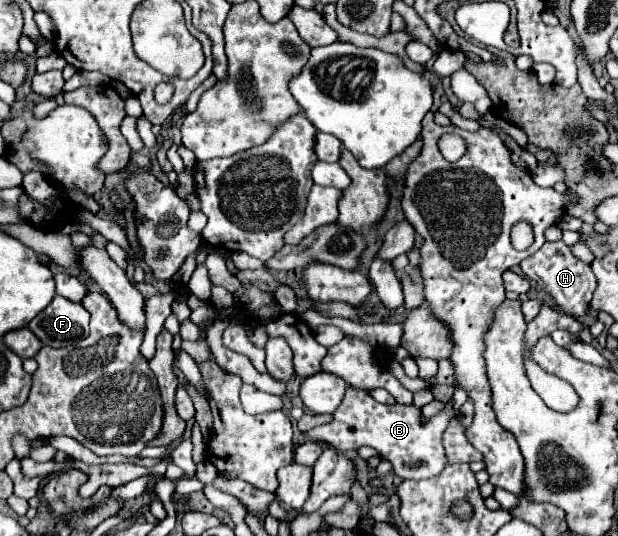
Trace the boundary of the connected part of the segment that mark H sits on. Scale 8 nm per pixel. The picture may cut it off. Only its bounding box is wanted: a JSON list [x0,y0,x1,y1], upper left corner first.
[520,241,596,315]

